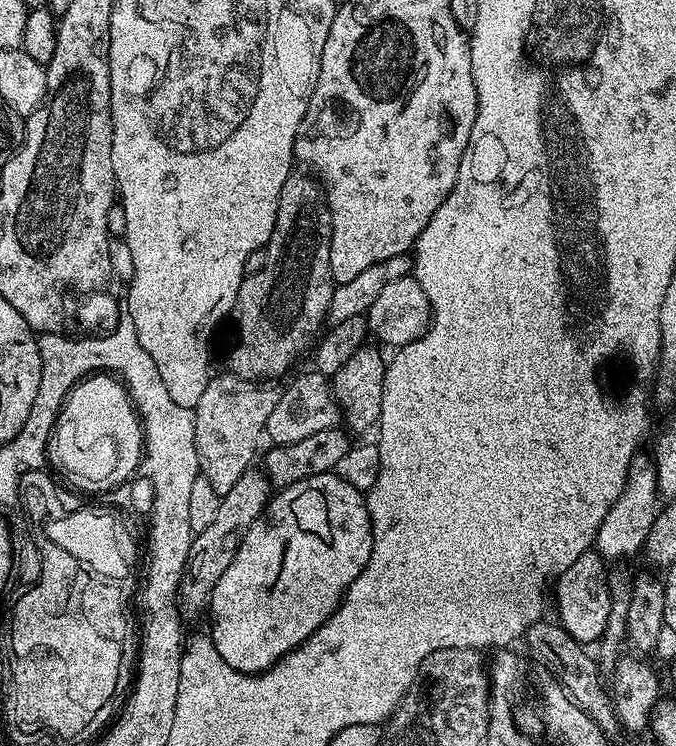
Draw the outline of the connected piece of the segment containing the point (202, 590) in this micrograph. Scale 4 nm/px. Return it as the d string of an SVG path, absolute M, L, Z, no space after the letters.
M250 470L234 482L234 487L225 496L220 497L220 505L210 526L206 530L195 533L190 546L190 554L186 558L184 573L180 579L178 600L180 611L185 617L196 616L209 607L212 591L222 578L226 566L234 562L234 554L240 545L240 539L250 530L250 526L260 517L267 506L274 489L268 482L267 475L260 470Z

